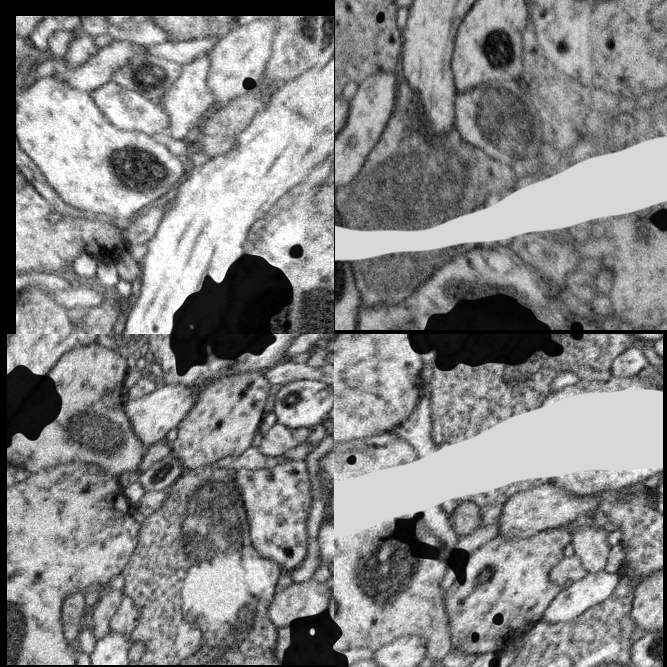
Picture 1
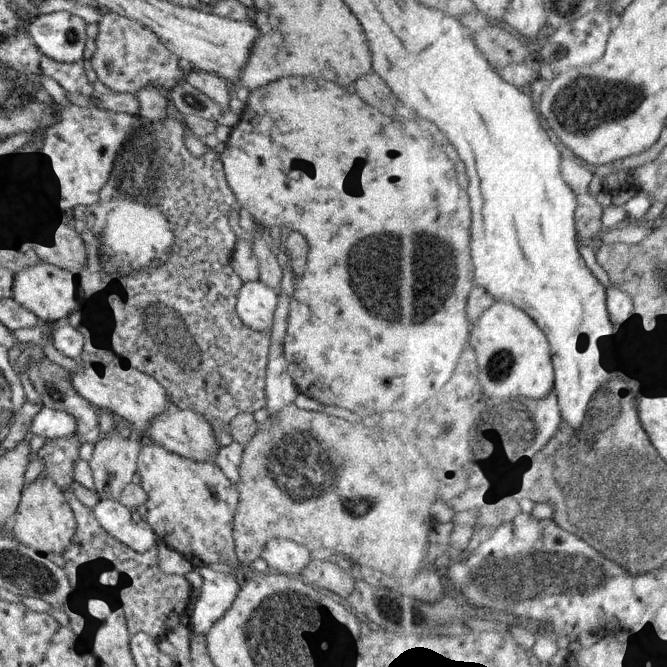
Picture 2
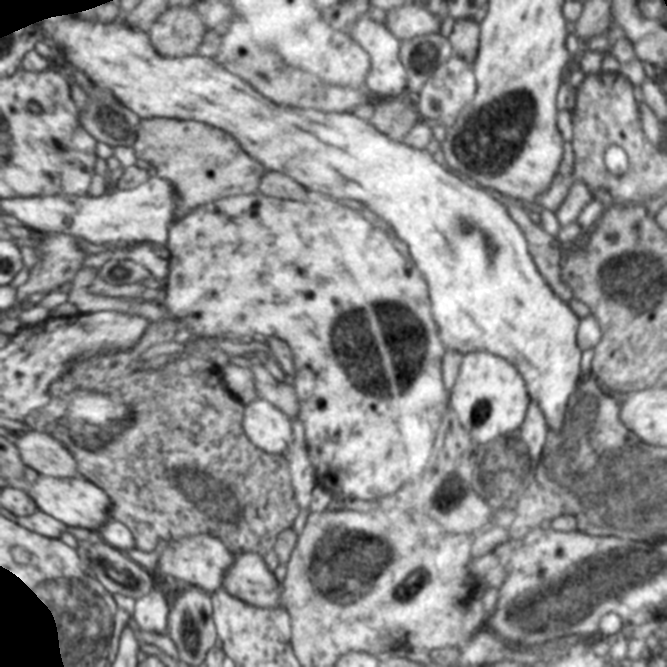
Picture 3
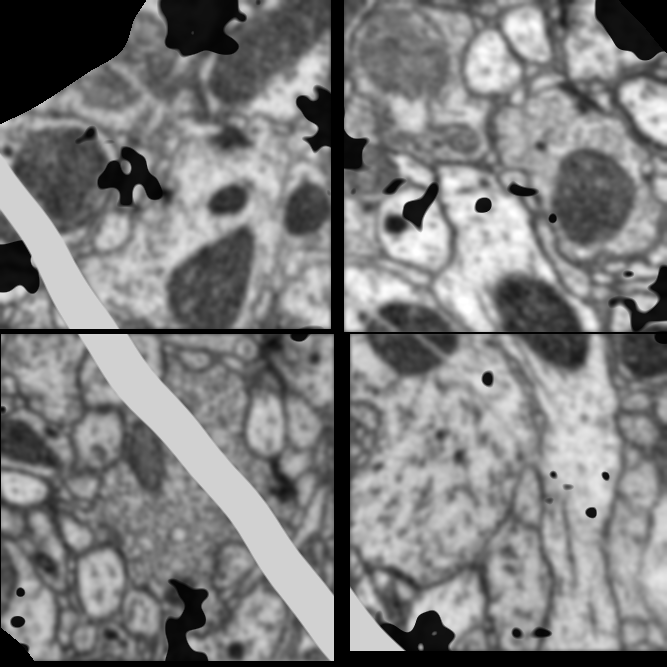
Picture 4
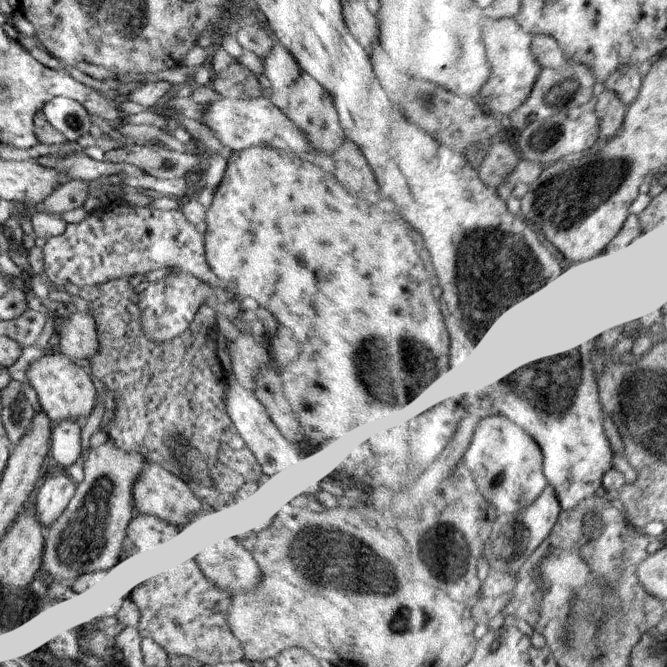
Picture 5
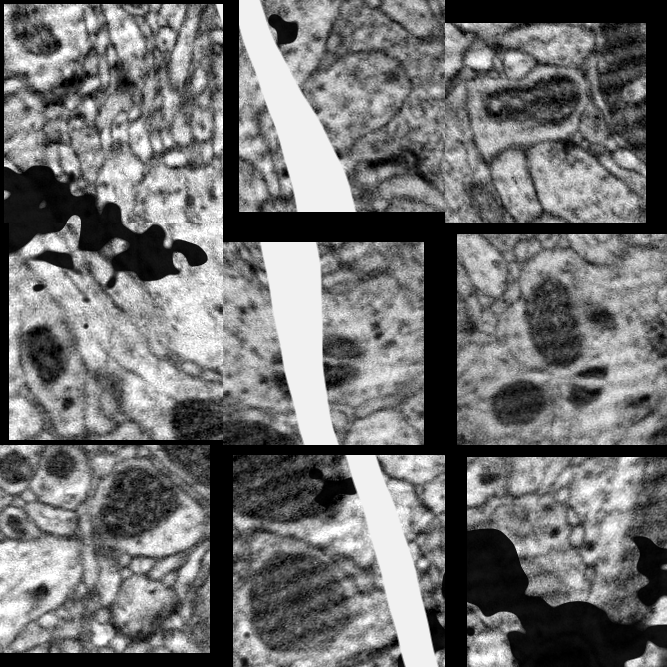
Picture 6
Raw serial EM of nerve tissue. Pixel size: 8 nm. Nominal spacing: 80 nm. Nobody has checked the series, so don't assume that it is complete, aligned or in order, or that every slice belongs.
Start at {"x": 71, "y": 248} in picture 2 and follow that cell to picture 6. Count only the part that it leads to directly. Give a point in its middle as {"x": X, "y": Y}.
{"x": 409, "y": 7}

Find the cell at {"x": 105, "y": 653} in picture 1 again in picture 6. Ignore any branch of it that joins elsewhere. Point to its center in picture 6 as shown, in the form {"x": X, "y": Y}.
{"x": 487, "y": 267}

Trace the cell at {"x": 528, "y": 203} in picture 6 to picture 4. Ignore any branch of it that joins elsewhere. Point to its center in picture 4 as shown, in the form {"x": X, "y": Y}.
{"x": 97, "y": 438}

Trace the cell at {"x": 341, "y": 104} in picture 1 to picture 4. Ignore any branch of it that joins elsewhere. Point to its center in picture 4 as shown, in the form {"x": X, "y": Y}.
{"x": 525, "y": 24}

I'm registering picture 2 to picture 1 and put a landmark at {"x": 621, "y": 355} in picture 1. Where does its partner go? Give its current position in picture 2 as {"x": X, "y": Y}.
{"x": 70, "y": 328}

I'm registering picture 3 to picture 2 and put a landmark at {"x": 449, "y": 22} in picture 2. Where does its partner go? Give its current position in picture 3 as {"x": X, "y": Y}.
{"x": 328, "y": 110}

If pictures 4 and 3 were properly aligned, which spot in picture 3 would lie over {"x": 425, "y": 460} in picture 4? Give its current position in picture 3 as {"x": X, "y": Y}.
{"x": 261, "y": 282}

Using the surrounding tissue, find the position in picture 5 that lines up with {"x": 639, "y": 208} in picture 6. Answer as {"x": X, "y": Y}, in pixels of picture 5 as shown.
{"x": 181, "y": 653}

